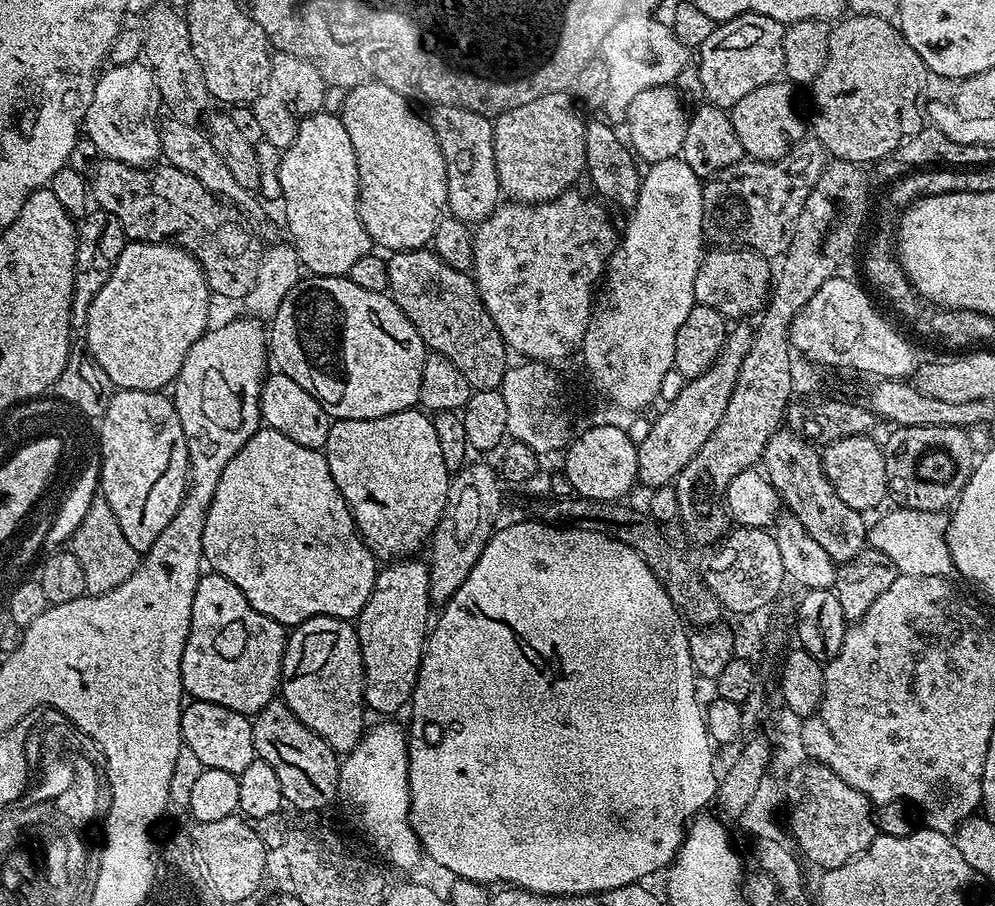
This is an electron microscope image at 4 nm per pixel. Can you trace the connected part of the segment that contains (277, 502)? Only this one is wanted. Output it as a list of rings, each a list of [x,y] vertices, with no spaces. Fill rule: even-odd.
[[[267,426],[257,428],[255,434],[246,442],[246,446],[242,446],[242,450],[238,450],[238,454],[234,454],[234,458],[226,462],[226,470],[222,470],[222,478],[218,478],[218,490],[214,494],[214,502],[206,514],[206,526],[202,530],[202,550],[204,551],[204,564],[211,571],[217,572],[222,578],[230,578],[230,582],[234,582],[234,586],[242,590],[246,602],[250,602],[254,610],[266,614],[266,618],[274,618],[274,622],[285,626],[295,626],[315,616],[355,621],[366,606],[376,585],[378,561],[372,551],[364,545],[348,503],[342,498],[338,486],[334,486],[334,478],[330,474],[330,466],[326,462],[323,451],[298,446],[298,442],[286,438],[286,434],[278,434],[278,430]]]

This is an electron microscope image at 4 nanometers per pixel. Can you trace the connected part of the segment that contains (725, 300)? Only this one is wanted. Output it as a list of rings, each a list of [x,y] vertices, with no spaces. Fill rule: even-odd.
[[[716,246],[716,249],[705,251],[700,257],[698,274],[694,274],[694,294],[696,303],[710,306],[710,310],[718,310],[729,321],[736,322],[741,318],[748,318],[751,312],[759,313],[765,307],[770,296],[770,285],[774,280],[774,272],[768,269],[769,261],[751,248],[743,246]]]

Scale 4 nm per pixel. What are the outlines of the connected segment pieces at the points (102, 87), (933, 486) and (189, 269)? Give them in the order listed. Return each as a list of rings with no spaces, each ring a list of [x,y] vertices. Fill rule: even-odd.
[[[147,63],[112,64],[95,77],[90,106],[84,110],[83,135],[98,146],[101,157],[147,168],[161,159],[162,101],[158,82]]]
[[[939,424],[938,426],[910,426],[909,428],[897,427],[892,430],[888,436],[888,441],[883,441],[884,461],[886,462],[886,478],[888,479],[888,490],[893,497],[897,496],[899,503],[905,508],[913,508],[914,510],[930,510],[931,512],[944,512],[949,506],[955,505],[960,498],[960,491],[966,486],[966,482],[970,478],[974,467],[974,455],[972,456],[972,440],[967,431],[963,428],[955,428],[954,426],[946,426]]]
[[[145,240],[125,243],[114,274],[98,290],[88,311],[87,351],[106,370],[117,389],[159,392],[167,389],[182,370],[190,346],[210,327],[208,277],[202,266],[174,242],[151,244]]]

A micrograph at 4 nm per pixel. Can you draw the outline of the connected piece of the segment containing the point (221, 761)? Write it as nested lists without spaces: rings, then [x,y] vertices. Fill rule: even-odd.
[[[192,700],[183,705],[180,713],[180,738],[185,749],[192,751],[200,768],[213,768],[239,773],[257,759],[254,750],[252,720],[245,713],[235,712],[214,702]]]

